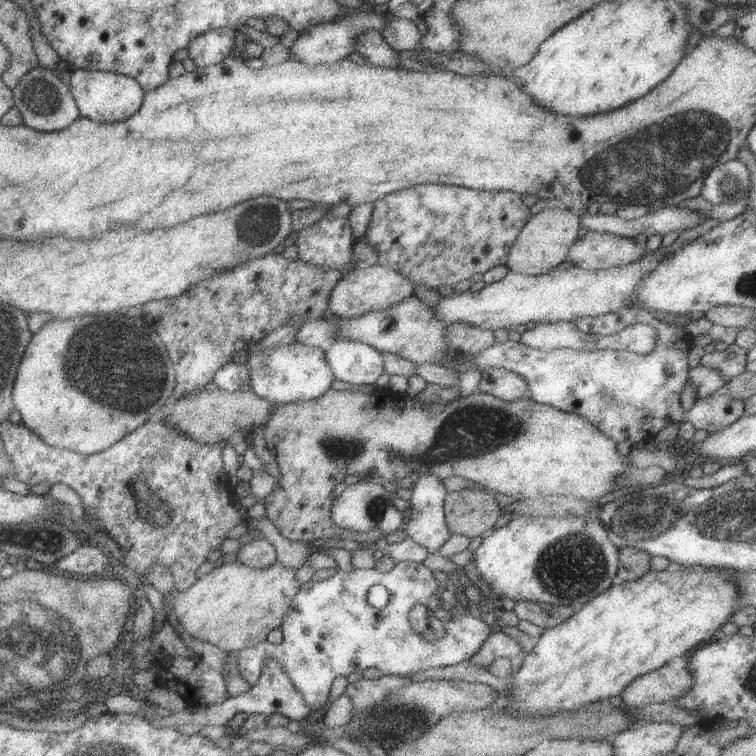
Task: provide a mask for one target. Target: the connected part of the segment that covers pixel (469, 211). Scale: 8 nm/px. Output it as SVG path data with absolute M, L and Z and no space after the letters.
M422 184L421 186L415 186L415 188L411 186L411 188L407 188L407 190L391 192L387 194L387 196L379 198L379 200L375 202L373 218L371 218L369 228L367 228L367 232L365 232L365 240L367 240L369 246L377 253L377 264L385 266L385 268L395 269L395 272L402 272L403 276L407 276L409 280L413 280L414 286L429 286L429 288L437 291L437 288L440 286L448 285L454 287L458 282L469 280L471 276L475 276L475 274L479 272L485 274L485 272L489 272L491 268L495 268L495 266L499 266L499 264L507 266L507 261L510 259L510 252L514 247L515 241L518 239L523 228L526 227L526 224L529 223L534 216L531 210L532 208L523 202L523 196L518 192L482 191L455 185Z

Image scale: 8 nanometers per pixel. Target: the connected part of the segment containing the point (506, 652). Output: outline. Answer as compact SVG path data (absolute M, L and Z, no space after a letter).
M497 631L492 633L490 639L483 644L483 648L472 658L471 662L481 668L488 669L499 658L513 658L523 652L523 646L519 640Z

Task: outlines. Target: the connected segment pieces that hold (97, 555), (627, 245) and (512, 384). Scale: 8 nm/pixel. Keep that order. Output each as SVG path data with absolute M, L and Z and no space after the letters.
M83 544L79 550L75 550L57 562L57 568L63 572L71 572L71 574L89 575L105 575L103 570L109 566L109 556L93 544Z
M587 231L571 244L565 262L570 262L575 268L598 271L631 264L645 252L645 248L637 246L634 239Z
M491 368L481 373L479 392L495 395L507 402L531 397L529 383L519 373Z

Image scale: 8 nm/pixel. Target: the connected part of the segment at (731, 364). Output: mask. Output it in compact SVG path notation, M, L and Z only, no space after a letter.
M732 343L727 345L723 351L703 353L699 360L699 365L713 368L713 370L719 372L719 376L729 380L731 377L745 371L746 362L747 353L745 350Z

